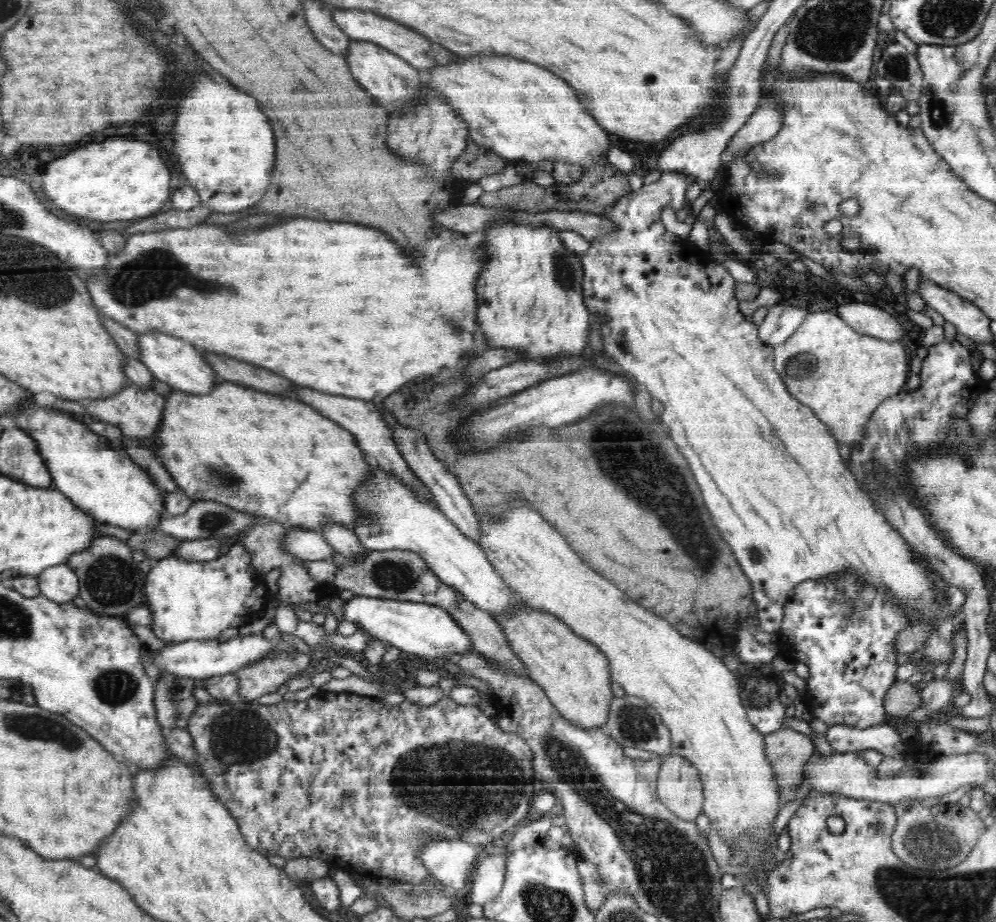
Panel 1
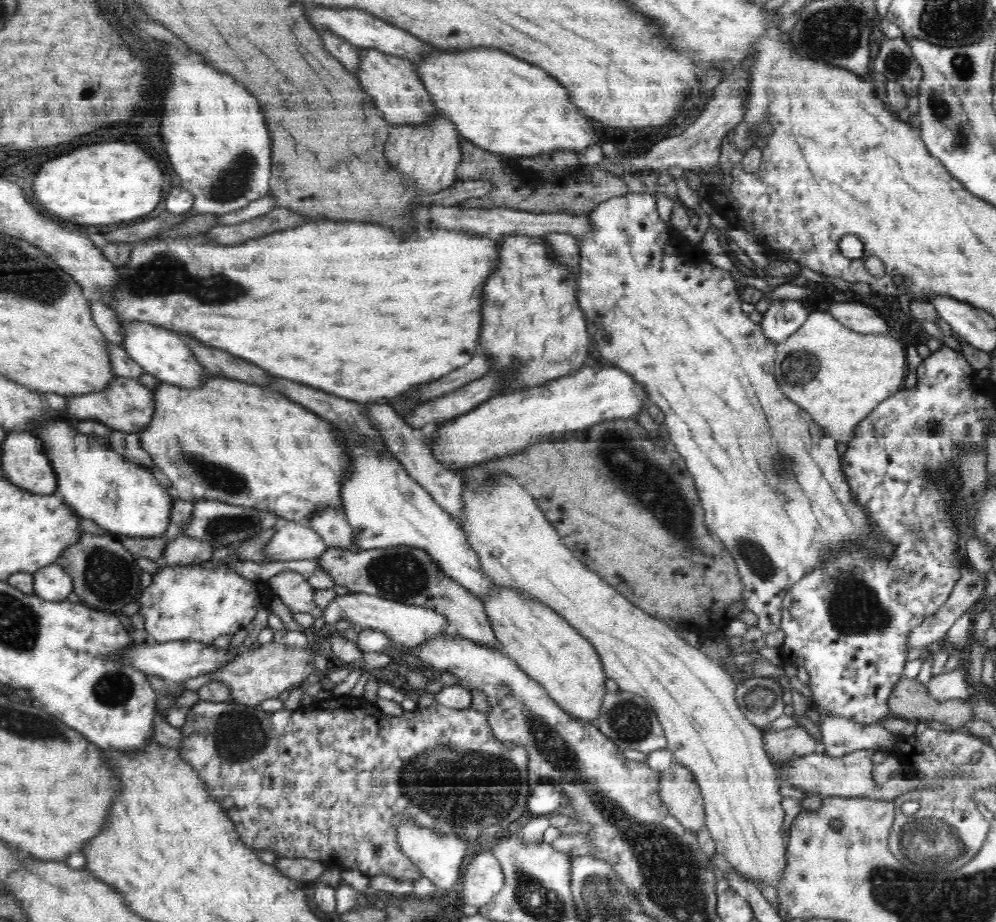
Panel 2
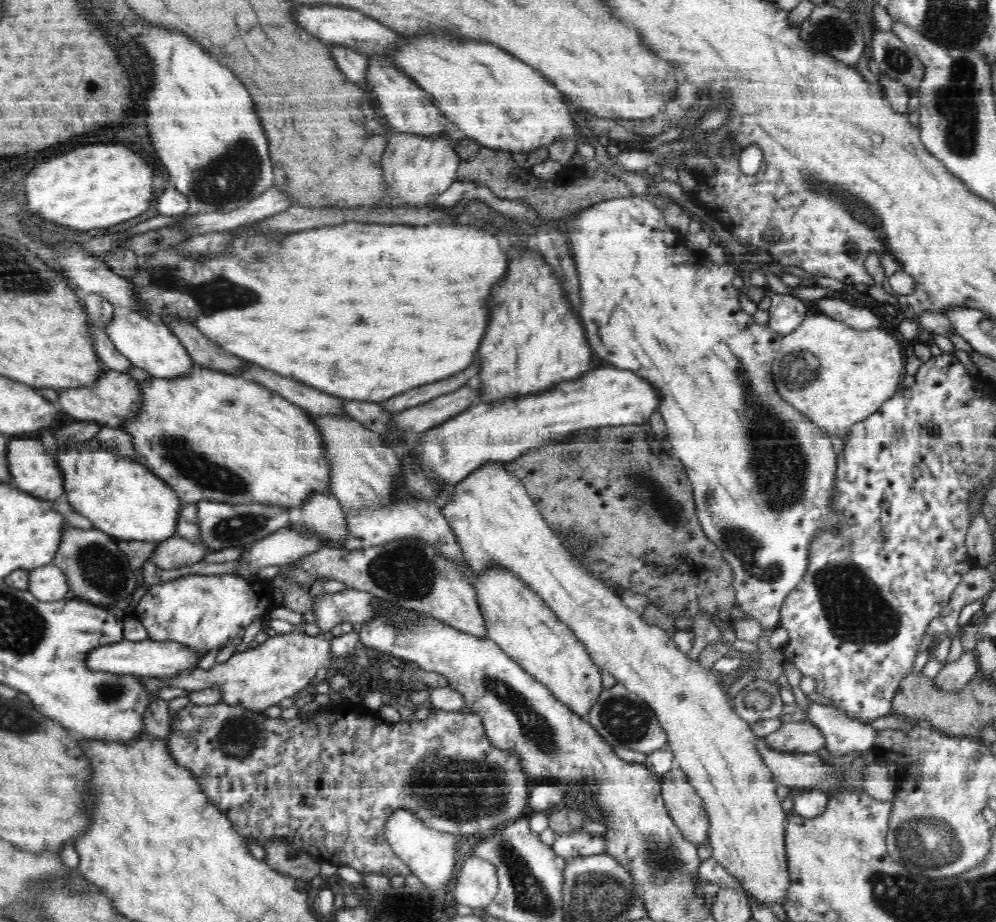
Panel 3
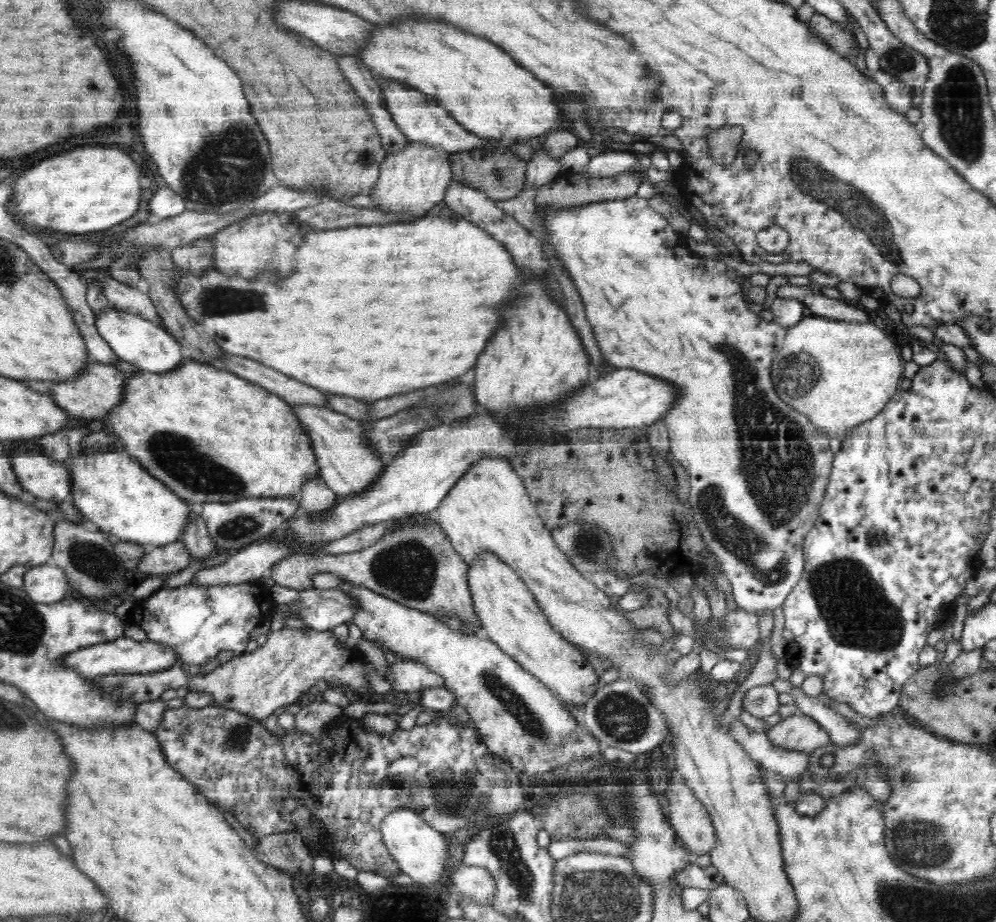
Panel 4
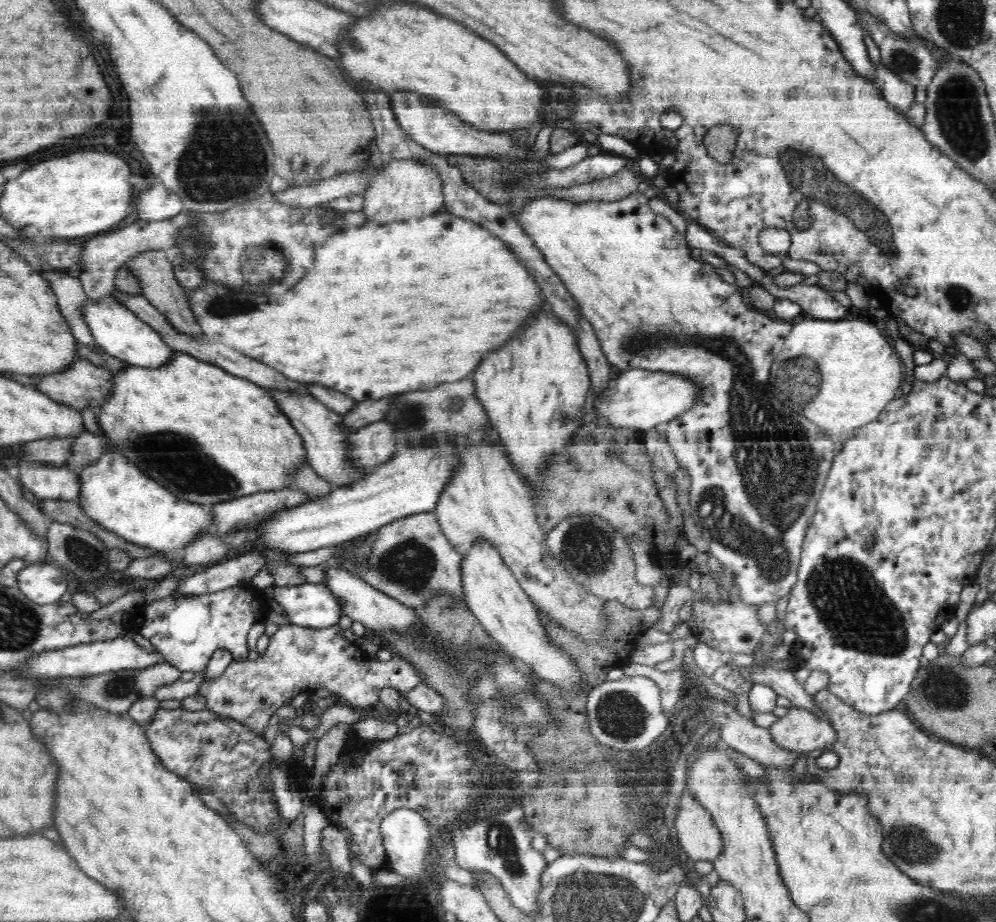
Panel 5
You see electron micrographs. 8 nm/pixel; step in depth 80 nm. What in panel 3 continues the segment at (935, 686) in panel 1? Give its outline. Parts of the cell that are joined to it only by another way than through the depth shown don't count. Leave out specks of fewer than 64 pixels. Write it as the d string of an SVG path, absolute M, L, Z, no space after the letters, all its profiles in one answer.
M964 652L957 661L948 663L942 667L935 676L934 681L940 690L947 692L959 691L978 675L978 661L975 652Z

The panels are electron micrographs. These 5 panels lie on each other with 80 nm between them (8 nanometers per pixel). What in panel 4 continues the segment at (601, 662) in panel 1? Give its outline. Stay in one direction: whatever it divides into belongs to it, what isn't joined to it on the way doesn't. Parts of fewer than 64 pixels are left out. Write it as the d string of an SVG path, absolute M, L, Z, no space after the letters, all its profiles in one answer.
M490 552L480 554L476 562L469 566L468 581L474 610L482 623L482 635L540 679L564 702L580 709L586 706L602 684L595 669L577 646L552 629L532 590L528 589L511 566Z

